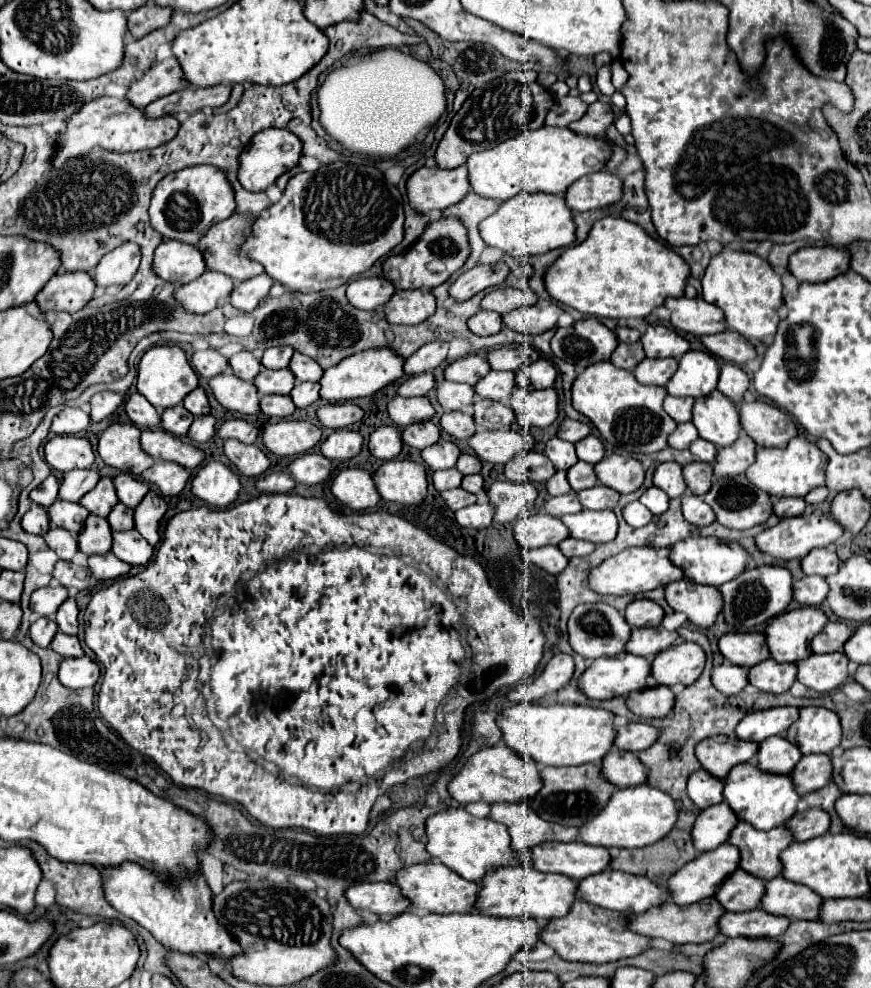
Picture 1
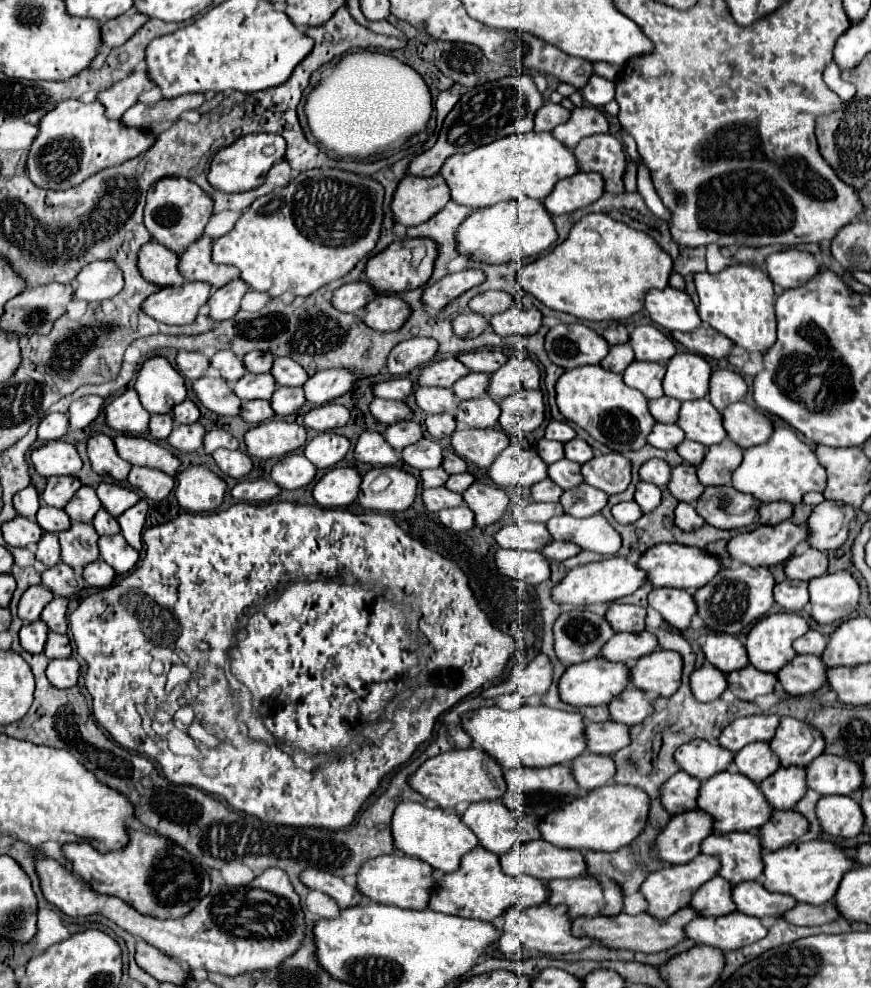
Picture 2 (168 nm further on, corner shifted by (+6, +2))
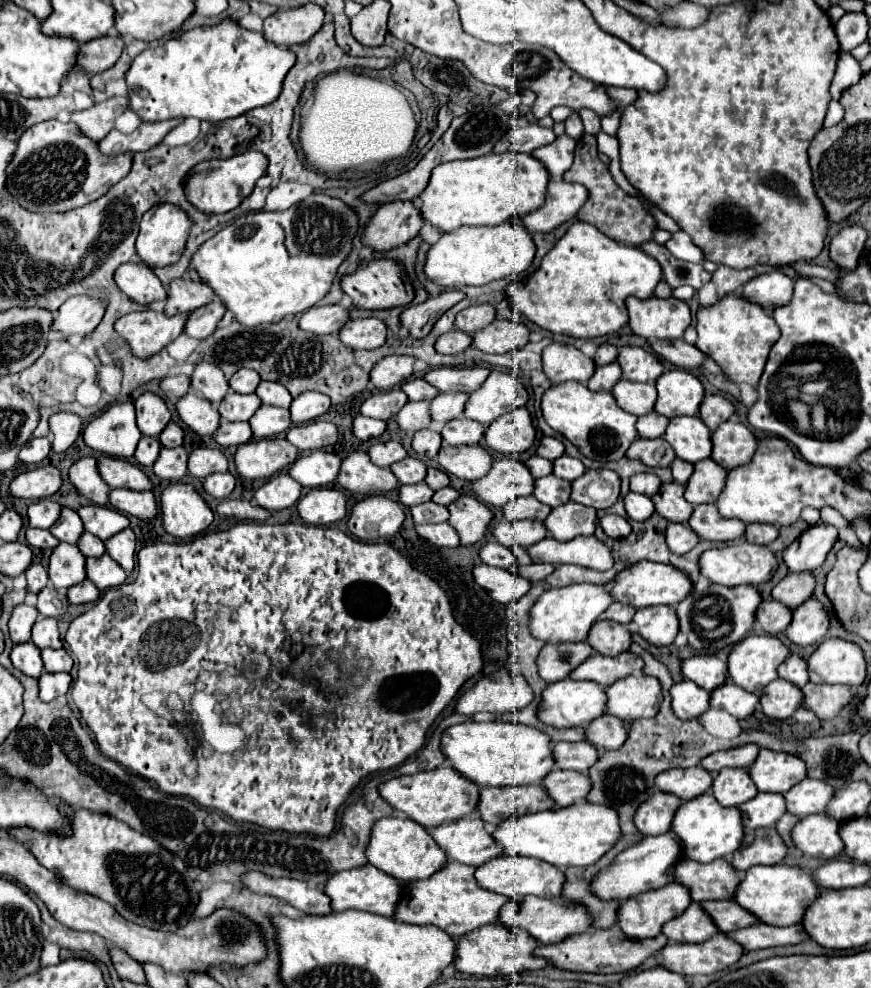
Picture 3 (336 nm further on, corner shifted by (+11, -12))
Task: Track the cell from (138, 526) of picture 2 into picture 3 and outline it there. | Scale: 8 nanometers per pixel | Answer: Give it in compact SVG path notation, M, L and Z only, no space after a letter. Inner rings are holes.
M125 528L119 534L115 534L113 538L109 538L105 542L105 548L107 548L107 554L113 556L113 560L117 560L125 572L133 572L133 566L135 566L135 534L131 528Z

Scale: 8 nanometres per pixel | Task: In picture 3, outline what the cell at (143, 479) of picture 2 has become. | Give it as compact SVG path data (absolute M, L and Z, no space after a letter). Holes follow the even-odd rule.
M117 488L109 494L109 504L125 514L149 520L157 516L157 500L153 492L137 492L129 488Z

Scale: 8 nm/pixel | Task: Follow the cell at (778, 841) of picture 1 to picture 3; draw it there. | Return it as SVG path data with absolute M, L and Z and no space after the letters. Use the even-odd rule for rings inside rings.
M717 858L709 864L681 860L675 866L675 880L691 888L691 898L695 902L731 900L741 882L739 872L725 858Z

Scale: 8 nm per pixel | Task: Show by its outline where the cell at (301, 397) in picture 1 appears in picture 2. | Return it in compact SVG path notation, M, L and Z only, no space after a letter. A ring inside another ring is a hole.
M278 386L270 398L270 406L276 416L290 416L304 404L304 390L302 388L286 388Z

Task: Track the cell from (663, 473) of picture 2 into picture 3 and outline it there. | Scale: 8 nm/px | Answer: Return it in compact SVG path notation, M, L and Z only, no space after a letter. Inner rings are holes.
M651 472L635 474L631 478L631 490L633 492L639 492L639 494L645 494L645 496L651 498L651 496L657 494L657 488L661 488L661 480Z

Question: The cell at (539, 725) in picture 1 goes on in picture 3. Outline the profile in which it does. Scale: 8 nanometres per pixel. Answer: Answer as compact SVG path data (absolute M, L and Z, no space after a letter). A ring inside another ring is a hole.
M463 722L449 726L441 734L441 750L453 762L453 768L479 786L525 786L541 784L553 770L551 736L533 726L511 722Z

